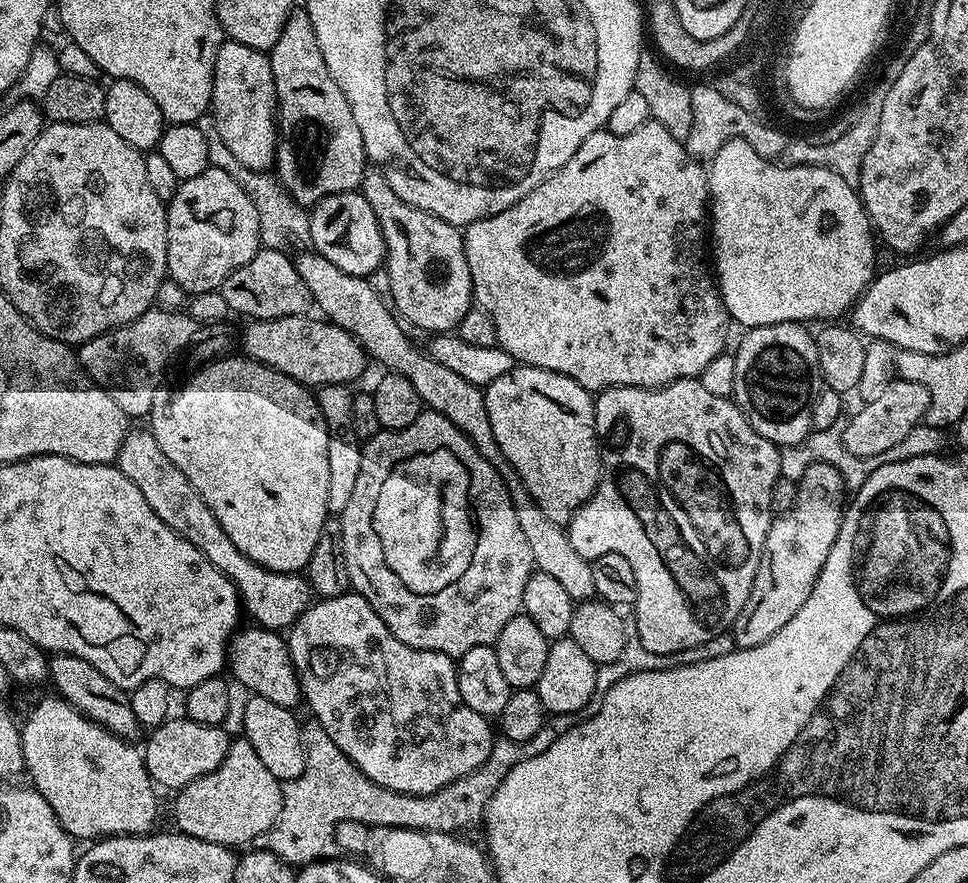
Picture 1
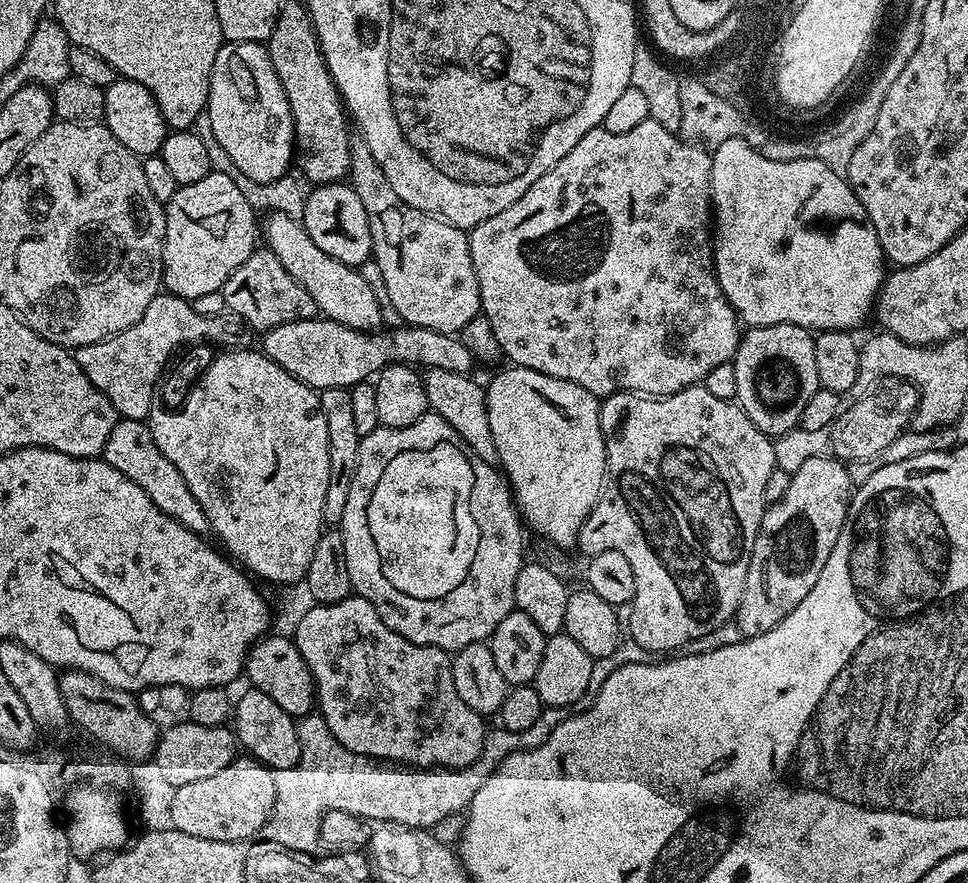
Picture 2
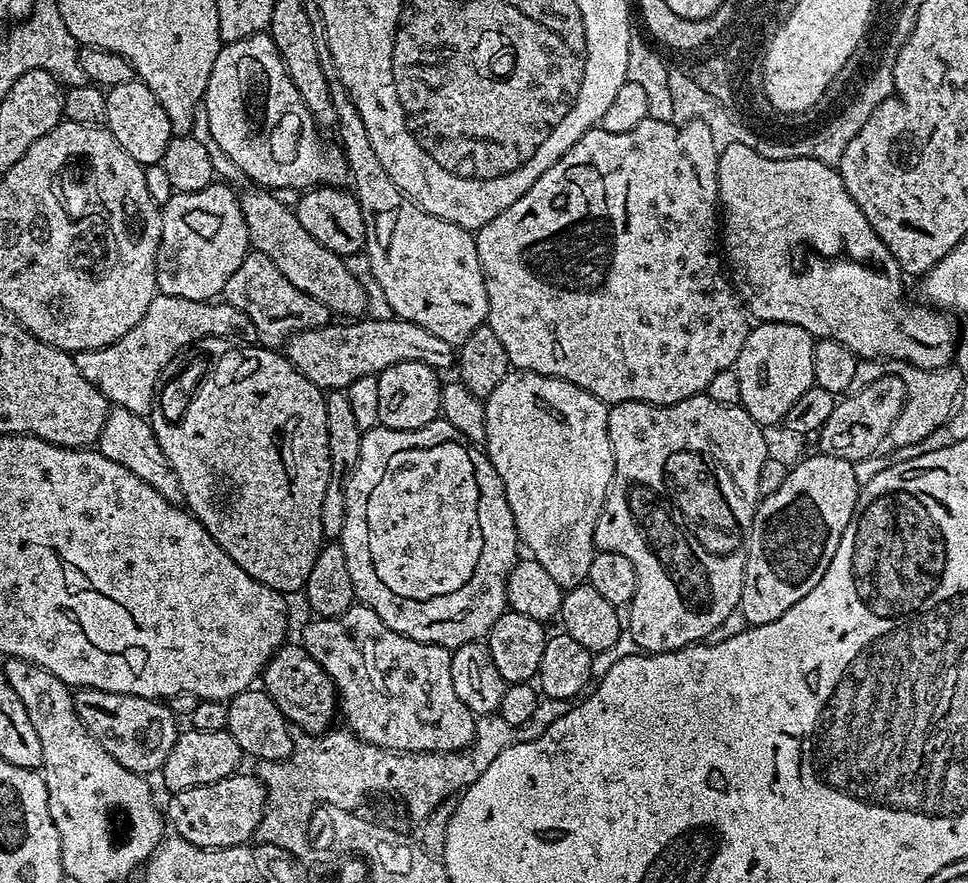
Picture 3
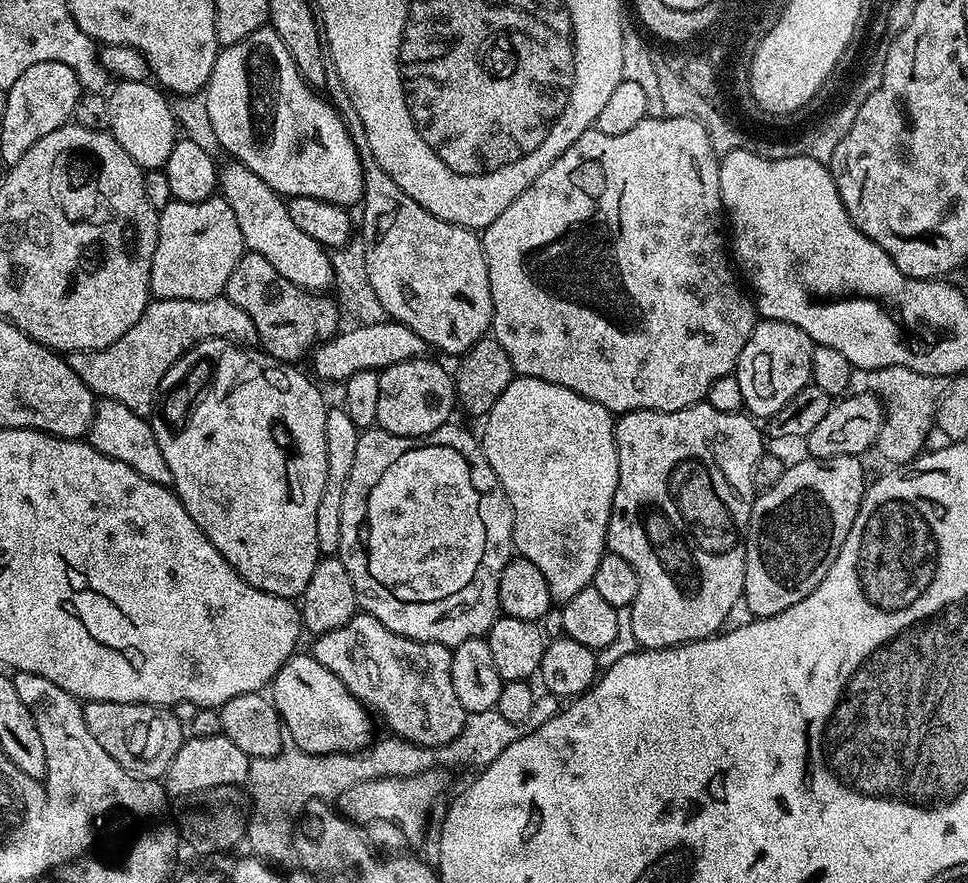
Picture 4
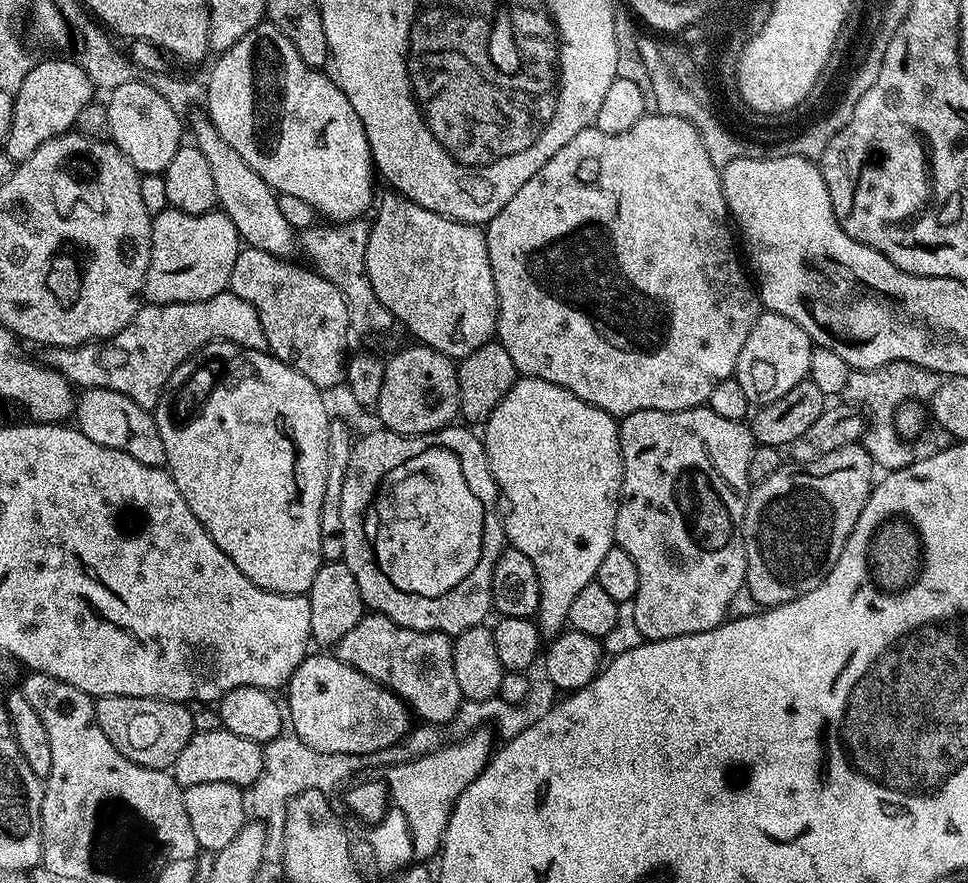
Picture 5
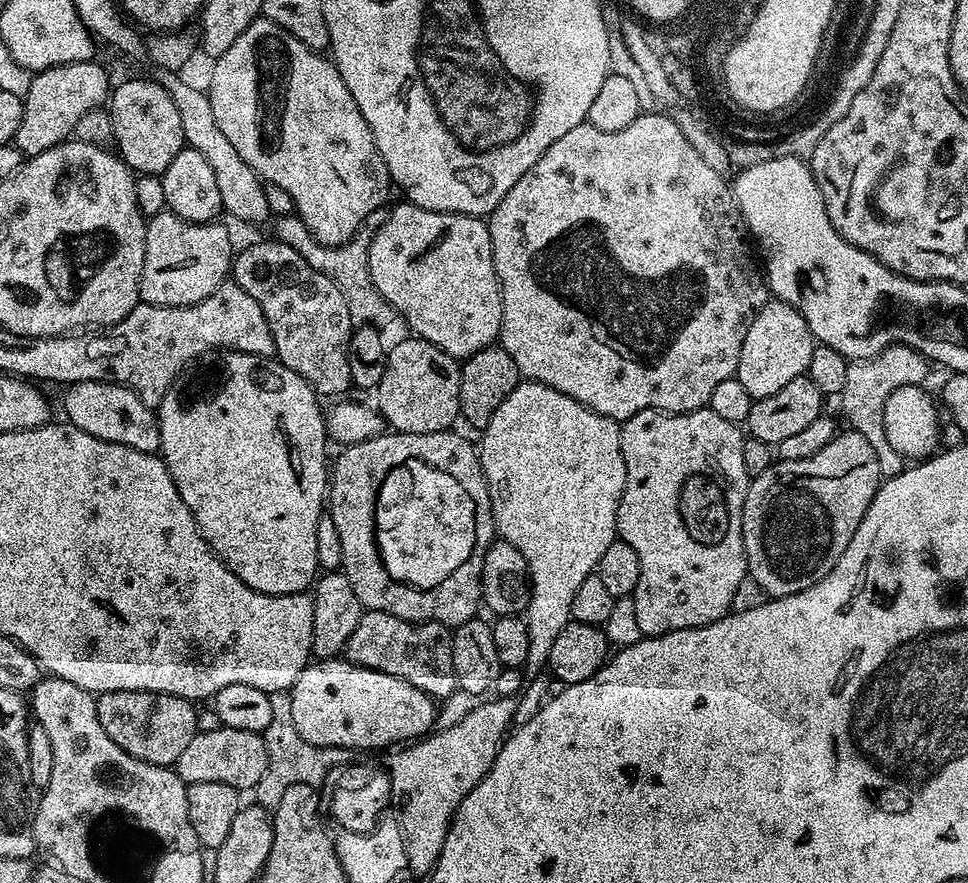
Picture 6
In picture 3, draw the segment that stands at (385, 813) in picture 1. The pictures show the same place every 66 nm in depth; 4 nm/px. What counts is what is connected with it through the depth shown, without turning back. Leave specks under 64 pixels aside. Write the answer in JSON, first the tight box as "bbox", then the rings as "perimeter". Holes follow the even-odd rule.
{"bbox":[254,698,566,850],"perimeter":[[[558,698],[541,699],[540,705],[534,710],[534,715],[522,726],[515,728],[506,722],[498,714],[489,714],[479,717],[476,722],[476,738],[464,749],[463,752],[391,752],[388,748],[367,744],[359,740],[347,730],[329,730],[323,734],[304,734],[295,741],[292,754],[286,760],[262,760],[255,765],[255,775],[264,784],[264,813],[256,827],[254,837],[255,843],[273,843],[276,847],[283,849],[297,850],[304,847],[304,838],[310,834],[308,823],[312,820],[312,811],[316,804],[329,804],[327,807],[332,810],[360,810],[360,807],[367,802],[371,796],[393,796],[396,800],[404,803],[404,808],[416,820],[424,820],[447,796],[455,797],[471,787],[473,782],[485,772],[512,744],[518,742],[530,742],[550,726],[566,710],[565,701]]]}

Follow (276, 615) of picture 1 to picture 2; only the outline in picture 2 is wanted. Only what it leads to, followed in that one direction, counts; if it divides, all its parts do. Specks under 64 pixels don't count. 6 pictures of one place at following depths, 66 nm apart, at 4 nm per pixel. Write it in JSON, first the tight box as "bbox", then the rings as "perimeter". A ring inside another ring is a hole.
{"bbox":[102,419,209,534],"perimeter":[[[117,419],[114,430],[110,430],[110,438],[106,440],[102,458],[107,464],[114,466],[114,470],[126,474],[126,478],[142,486],[142,490],[150,494],[154,504],[164,514],[174,518],[191,532],[204,534],[209,531],[208,519],[202,506],[198,506],[198,498],[190,494],[190,486],[186,486],[182,474],[178,474],[178,466],[174,466],[174,462],[170,462],[170,458],[166,458],[162,450],[158,450],[145,421]]]}

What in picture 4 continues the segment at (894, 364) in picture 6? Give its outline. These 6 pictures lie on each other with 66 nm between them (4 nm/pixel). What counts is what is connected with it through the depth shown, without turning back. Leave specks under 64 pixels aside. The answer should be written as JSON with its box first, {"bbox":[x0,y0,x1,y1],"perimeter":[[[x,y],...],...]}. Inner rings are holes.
{"bbox":[853,366,949,466],"perimeter":[[[890,366],[875,368],[869,372],[853,371],[853,393],[875,393],[886,405],[884,409],[884,425],[877,436],[875,451],[880,451],[892,466],[909,464],[925,451],[924,443],[936,421],[936,411],[940,401],[949,387],[949,377],[918,374],[914,370],[906,370],[906,366]]]}

